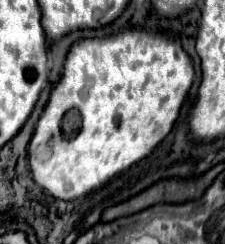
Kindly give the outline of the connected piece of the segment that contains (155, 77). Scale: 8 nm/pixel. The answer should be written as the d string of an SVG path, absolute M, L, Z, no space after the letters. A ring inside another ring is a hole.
M126 29L118 35L104 39L82 39L70 49L60 83L54 87L52 97L38 119L36 131L28 145L28 165L32 179L52 197L62 201L74 201L84 197L110 179L130 169L130 165L148 157L156 145L170 133L186 93L194 81L194 67L182 45L172 37L152 31ZM70 109L80 113L80 133L74 139L62 137L62 117Z

